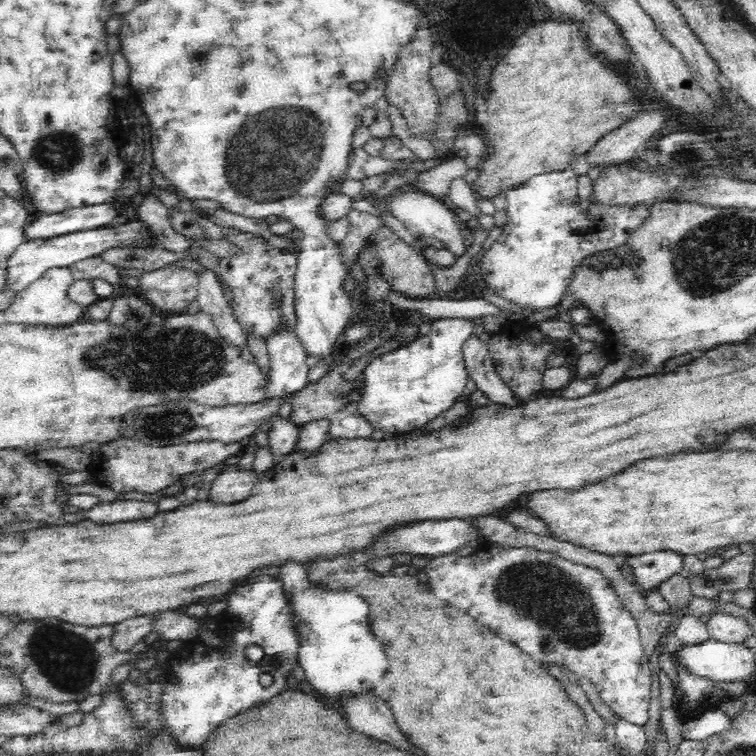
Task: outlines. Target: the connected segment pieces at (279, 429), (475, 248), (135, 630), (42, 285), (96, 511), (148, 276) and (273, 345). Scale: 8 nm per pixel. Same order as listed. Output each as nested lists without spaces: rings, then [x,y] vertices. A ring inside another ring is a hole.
[[[274,412],[268,419],[270,430],[268,430],[268,444],[264,447],[270,451],[274,466],[292,454],[296,444],[297,426],[284,419],[278,412]]]
[[[477,222],[473,230],[474,242],[467,248],[467,250],[456,259],[454,266],[450,268],[438,268],[432,265],[435,272],[436,285],[439,294],[452,294],[460,288],[460,283],[466,274],[466,269],[471,258],[478,255],[482,251],[482,243],[487,238],[490,230],[484,229]]]
[[[136,616],[116,622],[110,627],[110,647],[118,653],[127,653],[149,633],[149,620],[144,616]]]
[[[57,265],[46,268],[36,281],[26,286],[20,292],[20,296],[9,304],[6,316],[2,318],[2,321],[7,324],[48,328],[49,331],[63,331],[64,328],[76,326],[83,316],[83,308],[70,303],[67,298],[67,289],[74,282],[70,267]]]
[[[120,500],[100,503],[90,510],[76,513],[80,521],[90,521],[96,524],[114,524],[117,522],[132,522],[146,520],[160,512],[157,503],[140,500]]]
[[[171,264],[162,270],[156,270],[156,272],[140,273],[139,278],[139,295],[150,304],[155,305],[158,311],[170,314],[186,314],[190,304],[194,300],[198,300],[199,278],[192,269],[184,269]]]
[[[295,333],[274,335],[267,349],[270,370],[262,401],[291,396],[307,384],[307,357]]]

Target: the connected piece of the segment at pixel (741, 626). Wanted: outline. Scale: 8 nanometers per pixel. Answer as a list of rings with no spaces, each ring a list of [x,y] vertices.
[[[712,612],[704,625],[708,639],[718,643],[740,644],[751,635],[751,629],[744,619],[726,613]]]

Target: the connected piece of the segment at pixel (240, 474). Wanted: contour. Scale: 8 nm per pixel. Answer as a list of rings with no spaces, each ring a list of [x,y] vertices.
[[[237,465],[225,467],[208,488],[208,503],[233,505],[246,500],[258,478],[252,471],[243,471]]]

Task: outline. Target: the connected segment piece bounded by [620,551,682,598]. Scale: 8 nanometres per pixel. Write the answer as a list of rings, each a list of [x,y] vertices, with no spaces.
[[[672,551],[645,552],[620,562],[632,572],[634,589],[644,598],[670,576],[682,571],[682,557]]]

